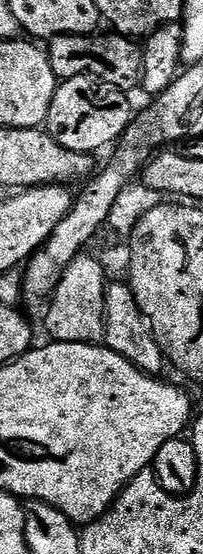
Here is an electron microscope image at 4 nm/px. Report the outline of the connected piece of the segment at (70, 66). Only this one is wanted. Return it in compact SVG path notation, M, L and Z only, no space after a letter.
M87 34L85 36L55 36L48 44L50 65L59 81L77 76L89 76L103 85L127 86L126 84L139 83L144 72L144 52L138 48L133 39L117 34L98 36Z

